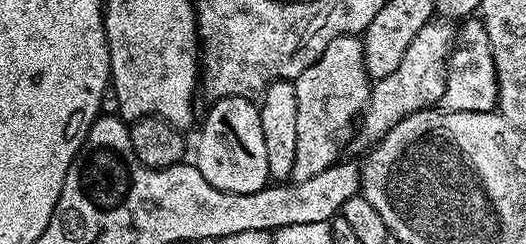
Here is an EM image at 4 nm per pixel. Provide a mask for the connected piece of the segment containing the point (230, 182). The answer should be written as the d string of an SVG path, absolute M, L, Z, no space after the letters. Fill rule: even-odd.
M237 95L217 99L211 106L200 127L195 167L214 189L226 193L258 193L270 183L259 106L251 98Z

